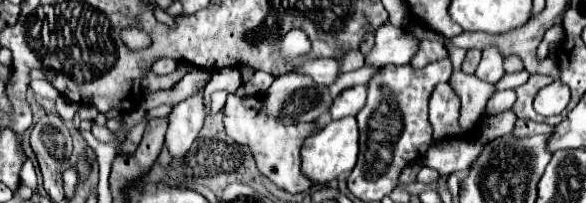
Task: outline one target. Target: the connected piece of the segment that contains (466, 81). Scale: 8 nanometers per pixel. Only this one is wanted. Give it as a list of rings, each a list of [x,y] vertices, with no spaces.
[[[453,71],[449,83],[453,91],[461,97],[461,127],[471,129],[481,121],[485,113],[485,103],[495,93],[495,85],[475,79],[475,75],[467,75],[463,71]]]

